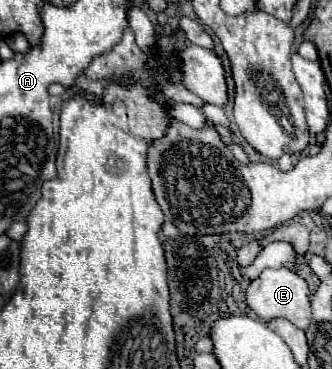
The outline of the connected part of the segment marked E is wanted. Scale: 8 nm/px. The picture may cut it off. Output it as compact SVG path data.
M286 267L264 269L260 273L260 277L248 285L246 303L262 321L284 317L284 319L292 321L298 329L306 329L310 325L310 289L298 273L294 273Z

